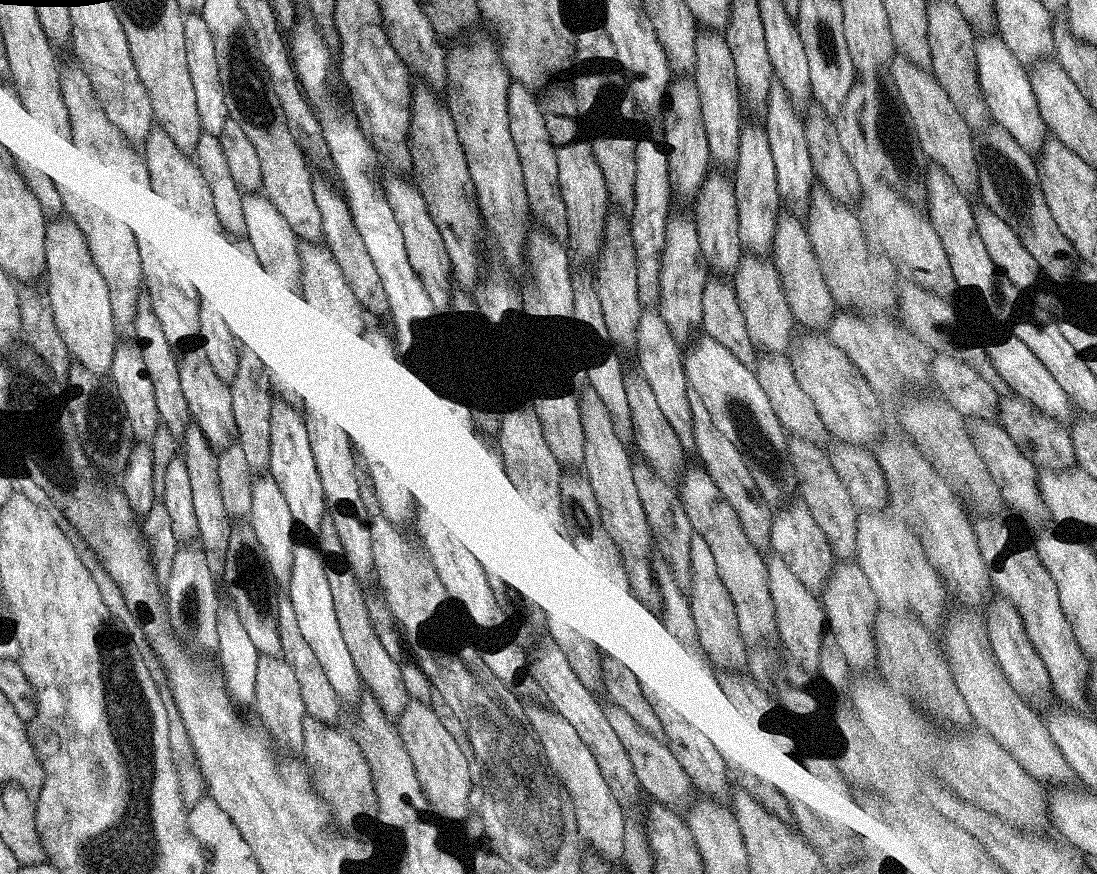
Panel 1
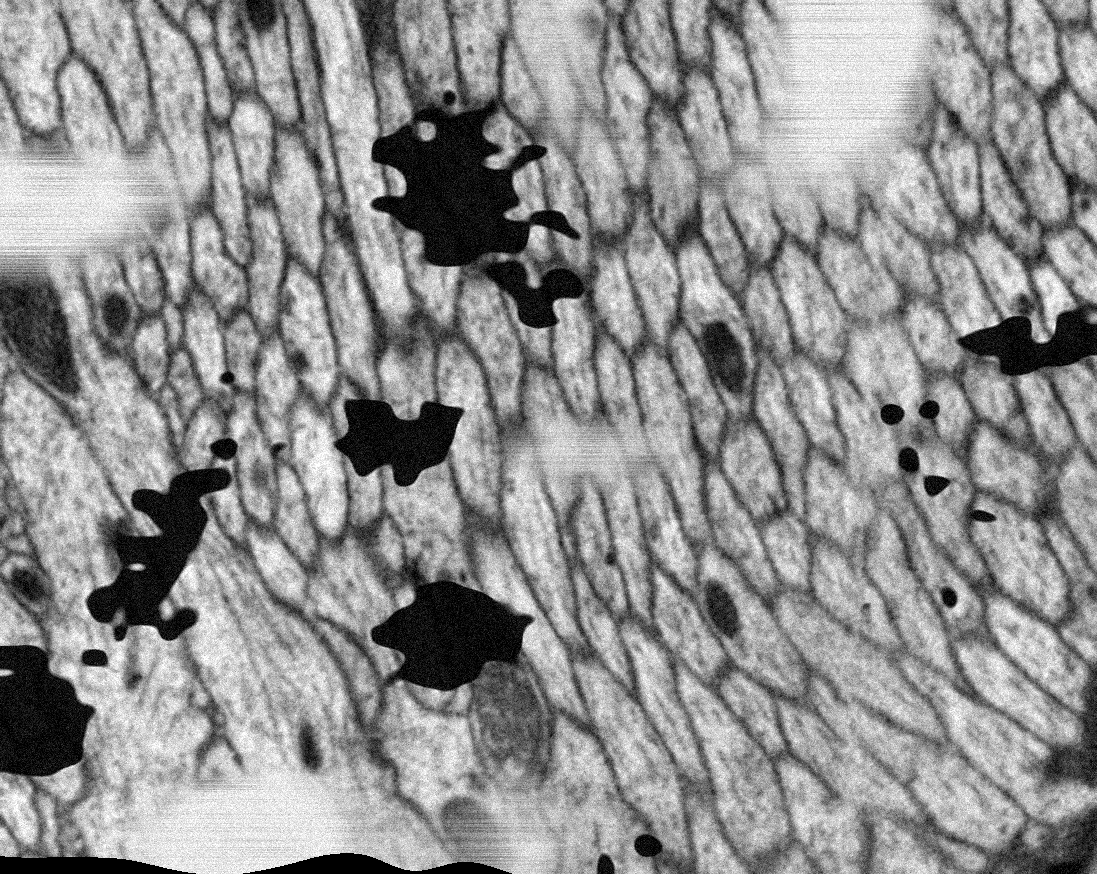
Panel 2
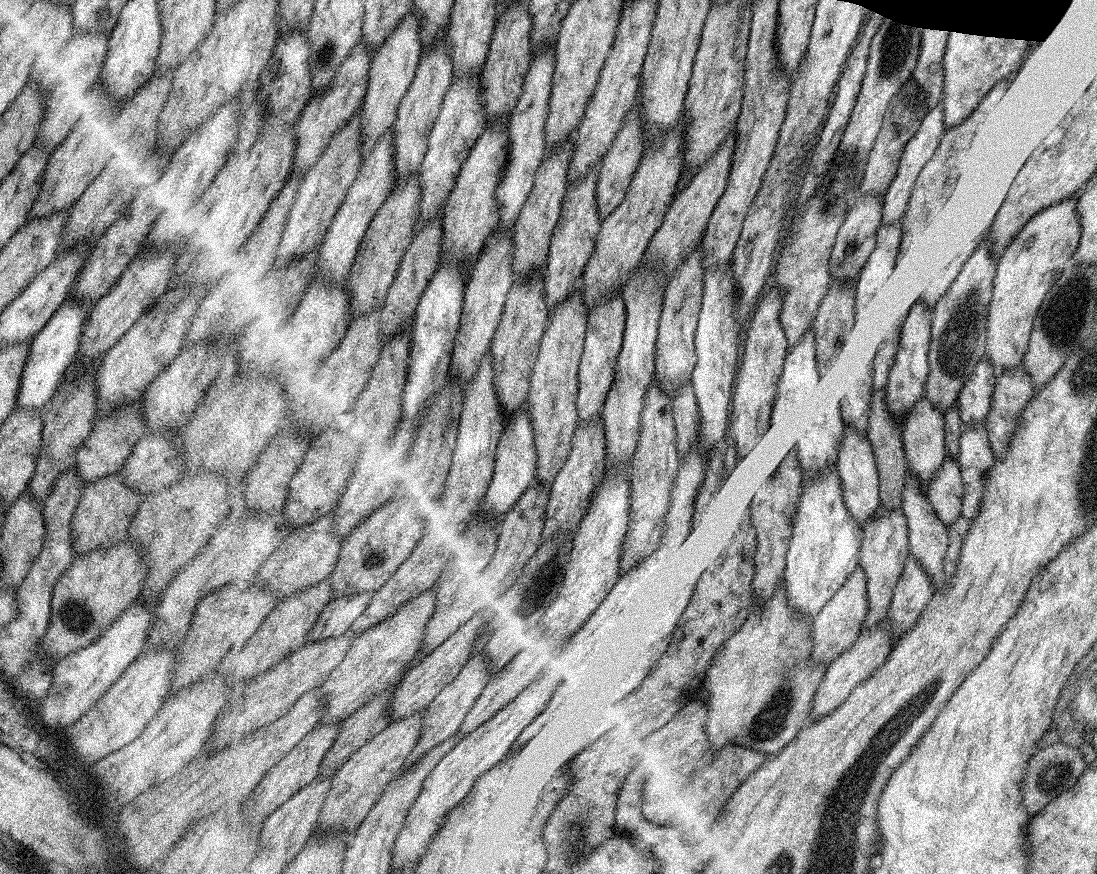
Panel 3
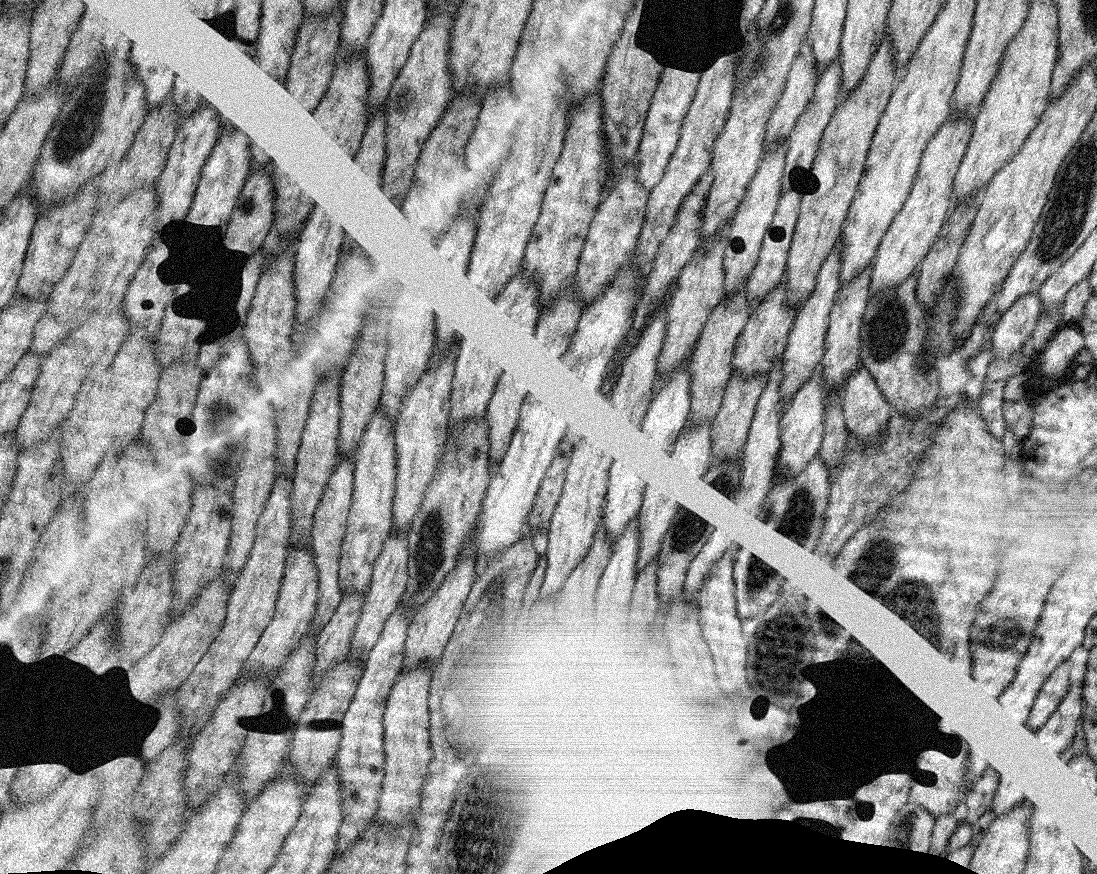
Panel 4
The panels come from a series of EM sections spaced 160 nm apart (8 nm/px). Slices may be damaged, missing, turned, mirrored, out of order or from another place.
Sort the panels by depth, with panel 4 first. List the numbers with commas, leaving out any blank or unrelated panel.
4, 1, 2, 3

